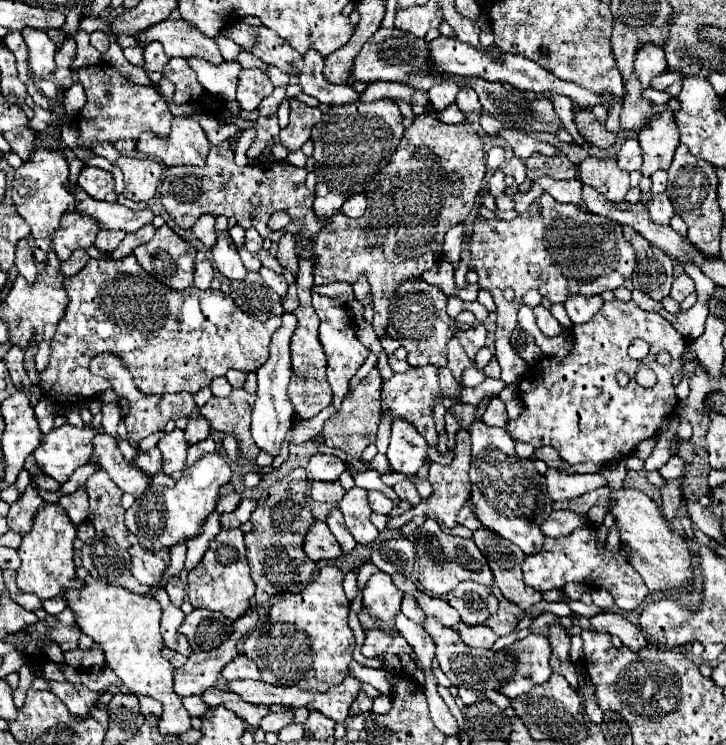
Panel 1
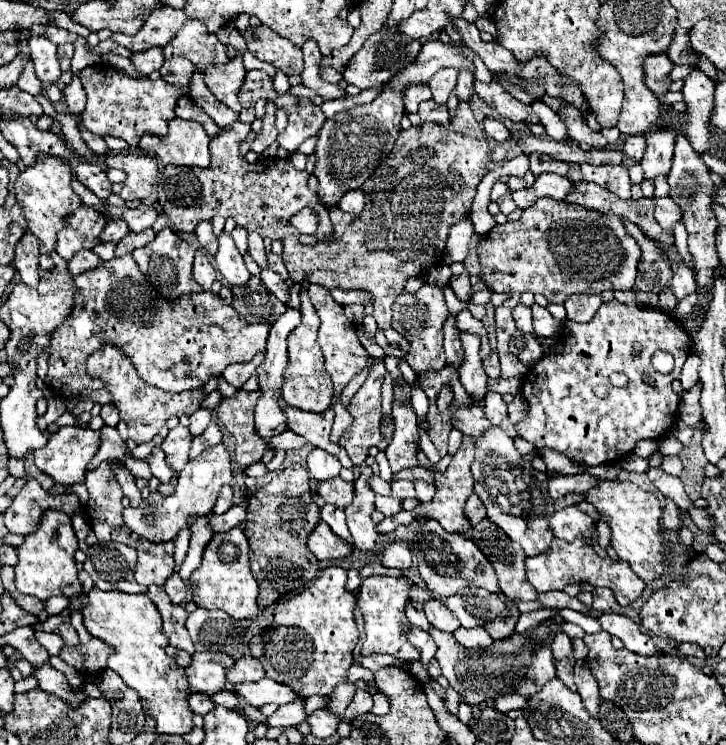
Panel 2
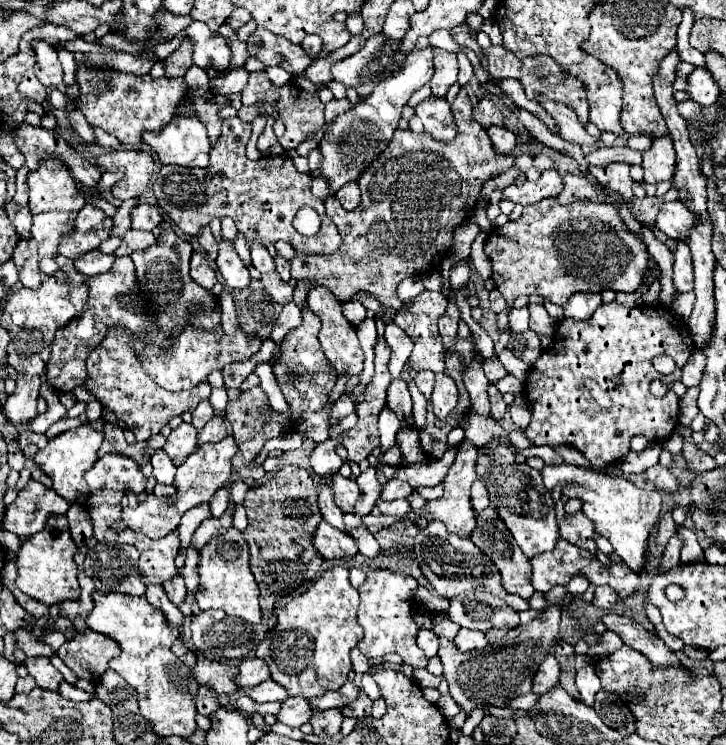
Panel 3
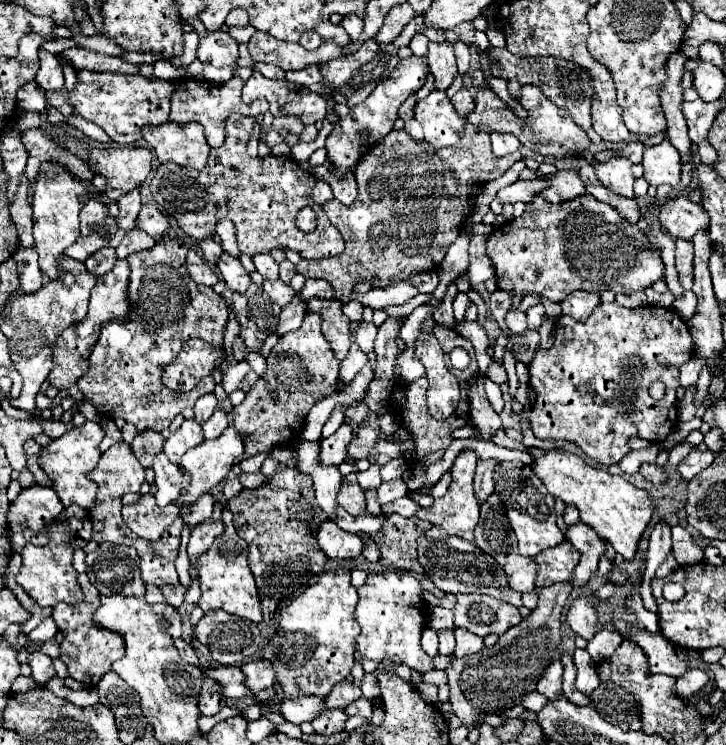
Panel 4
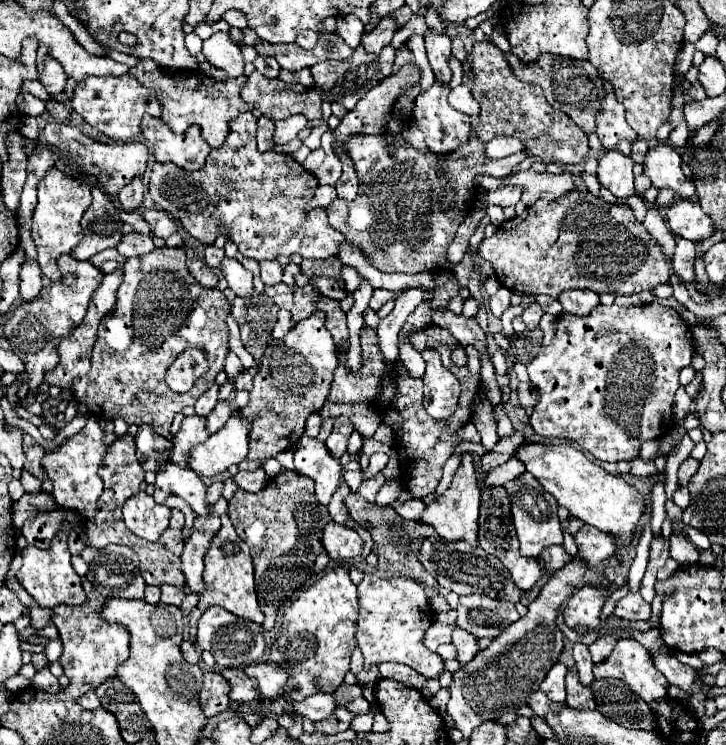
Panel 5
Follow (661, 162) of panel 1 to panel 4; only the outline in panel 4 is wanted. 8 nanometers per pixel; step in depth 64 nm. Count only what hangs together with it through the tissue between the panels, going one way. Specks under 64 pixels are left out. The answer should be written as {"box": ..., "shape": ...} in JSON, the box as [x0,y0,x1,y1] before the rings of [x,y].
{"box":[644,140,680,186],"shape":[[[668,140],[658,146],[650,146],[644,150],[644,178],[650,186],[678,186],[680,184],[680,154]]]}

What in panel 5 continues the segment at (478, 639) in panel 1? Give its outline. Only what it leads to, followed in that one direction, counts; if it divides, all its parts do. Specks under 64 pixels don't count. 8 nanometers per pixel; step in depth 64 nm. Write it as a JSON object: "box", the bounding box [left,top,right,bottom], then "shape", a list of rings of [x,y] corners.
{"box":[452,628,478,666],"shape":[[[456,628],[456,630],[452,632],[452,642],[454,642],[454,646],[458,648],[458,656],[456,656],[456,660],[458,660],[462,666],[468,664],[468,662],[476,656],[476,652],[478,652],[476,638],[474,638],[472,634],[460,630],[460,628]]]}

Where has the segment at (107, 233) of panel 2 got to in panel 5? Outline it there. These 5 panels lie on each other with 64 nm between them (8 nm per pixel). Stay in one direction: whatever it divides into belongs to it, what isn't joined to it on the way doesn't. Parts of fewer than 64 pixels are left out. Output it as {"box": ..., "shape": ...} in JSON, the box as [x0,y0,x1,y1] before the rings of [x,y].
{"box":[118,178,144,210],"shape":[[[132,178],[132,184],[128,182],[128,186],[122,188],[122,192],[118,194],[118,200],[124,206],[124,210],[136,210],[142,206],[142,194],[144,194],[142,188],[144,188],[142,178],[136,178],[136,180]]]}

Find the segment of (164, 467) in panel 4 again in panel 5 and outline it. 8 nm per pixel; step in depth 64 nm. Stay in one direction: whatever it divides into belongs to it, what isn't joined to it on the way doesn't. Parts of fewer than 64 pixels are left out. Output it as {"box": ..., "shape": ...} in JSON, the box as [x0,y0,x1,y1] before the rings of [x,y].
{"box":[154,462,228,516],"shape":[[[166,462],[164,470],[156,474],[156,490],[154,500],[162,504],[168,496],[184,498],[196,516],[224,516],[228,512],[228,500],[220,498],[216,504],[206,504],[206,484],[200,476],[196,476],[190,468],[180,468],[172,462]]]}

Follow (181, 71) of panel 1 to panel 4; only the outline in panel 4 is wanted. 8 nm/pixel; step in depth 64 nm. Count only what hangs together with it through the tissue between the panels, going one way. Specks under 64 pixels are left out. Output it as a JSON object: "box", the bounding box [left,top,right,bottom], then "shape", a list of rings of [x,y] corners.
{"box":[174,32,198,68],"shape":[[[188,32],[184,34],[184,56],[180,56],[180,60],[176,60],[174,66],[182,66],[186,68],[192,60],[196,60],[196,52],[198,52],[198,34],[196,32]]]}

